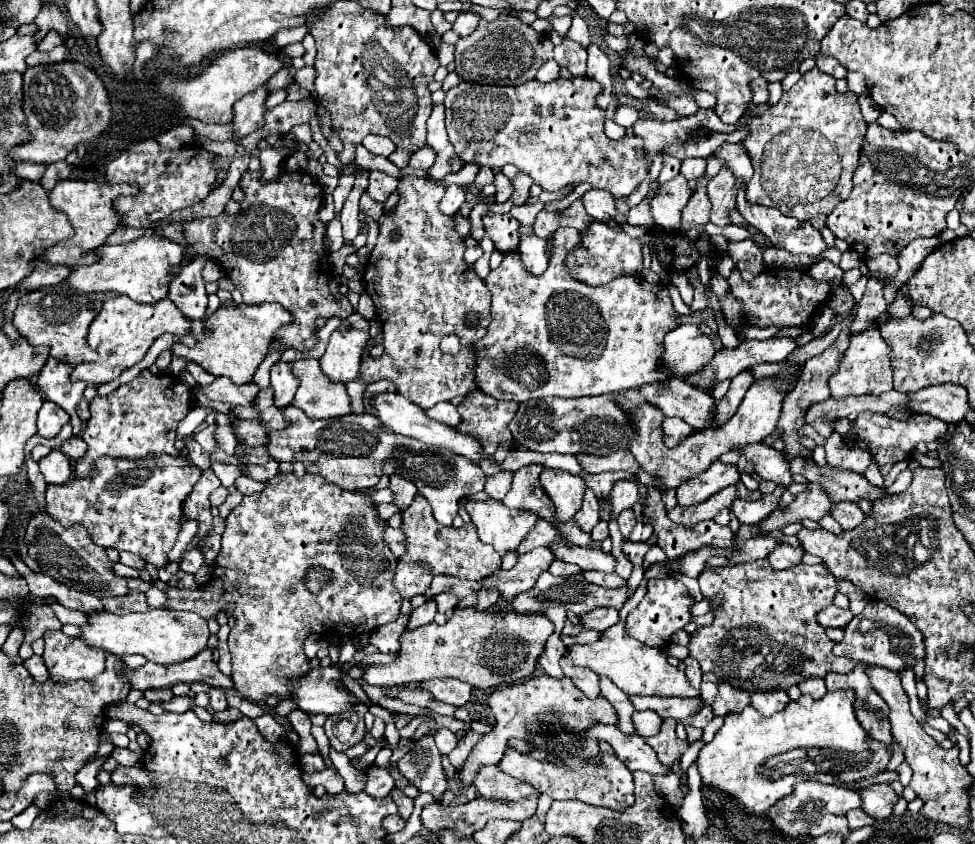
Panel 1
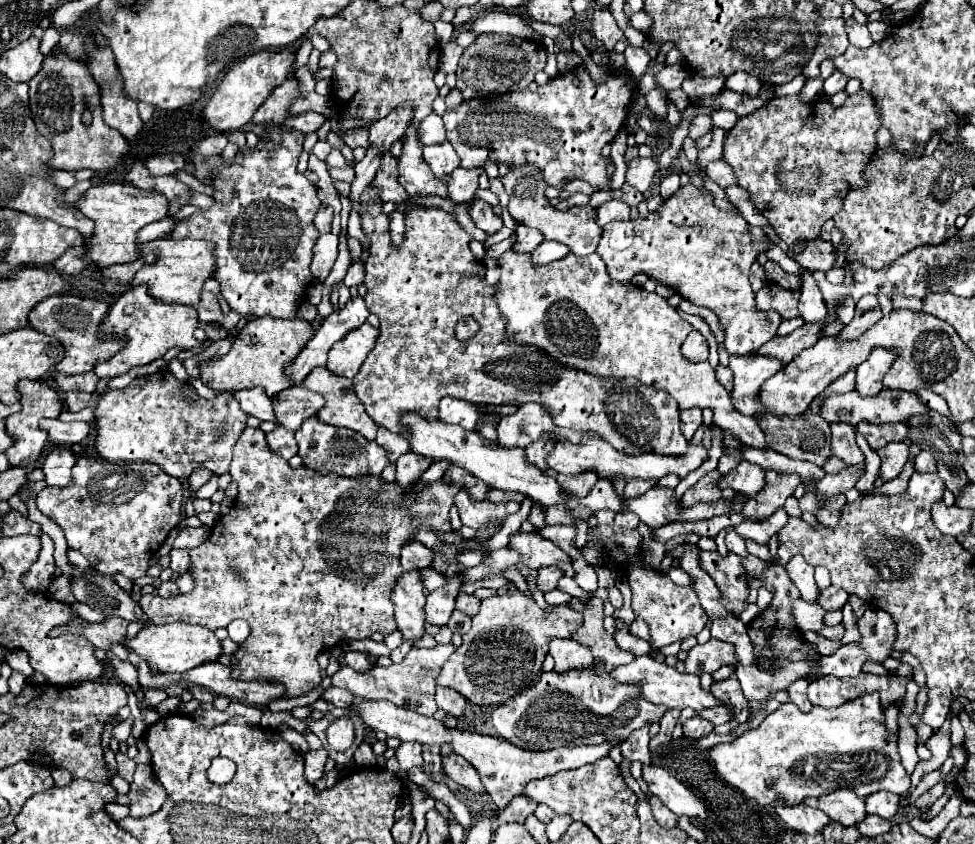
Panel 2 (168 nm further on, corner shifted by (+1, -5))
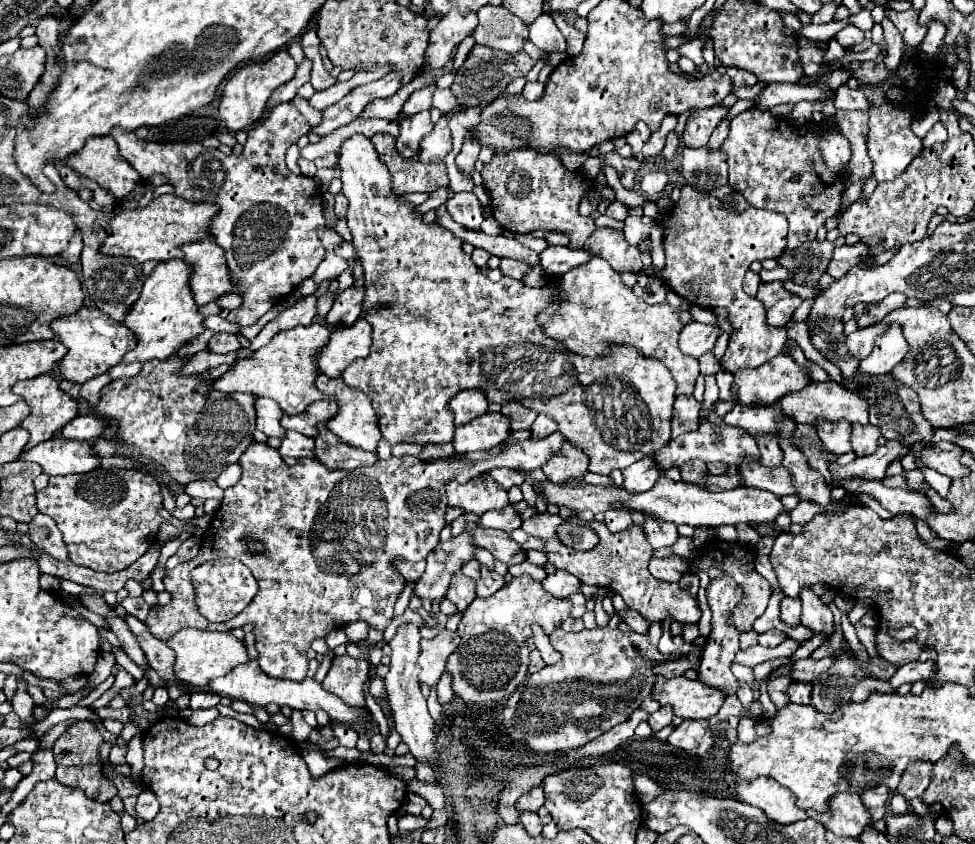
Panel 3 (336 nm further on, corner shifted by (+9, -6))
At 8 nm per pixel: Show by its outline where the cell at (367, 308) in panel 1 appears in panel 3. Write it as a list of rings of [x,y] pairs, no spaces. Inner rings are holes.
[[[352,286],[344,290],[336,300],[332,310],[326,316],[326,322],[330,328],[336,324],[352,324],[360,318],[364,304],[364,286]]]

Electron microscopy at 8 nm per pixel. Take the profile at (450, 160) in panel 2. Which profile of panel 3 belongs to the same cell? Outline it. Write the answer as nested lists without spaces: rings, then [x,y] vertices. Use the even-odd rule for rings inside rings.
[[[442,116],[434,124],[434,130],[422,140],[420,158],[424,162],[428,162],[432,158],[444,160],[444,156],[450,152],[450,148],[452,148],[452,134],[450,134],[450,128],[448,128],[448,118]]]

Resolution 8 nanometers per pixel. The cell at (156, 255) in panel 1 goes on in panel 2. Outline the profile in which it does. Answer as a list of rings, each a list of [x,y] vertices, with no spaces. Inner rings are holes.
[[[156,239],[140,245],[140,257],[152,253],[156,259],[154,263],[144,263],[140,271],[136,271],[130,289],[138,285],[146,285],[150,297],[162,301],[162,303],[182,303],[182,305],[196,305],[200,301],[202,283],[212,277],[214,257],[212,257],[214,245],[210,241],[194,241],[194,239]]]

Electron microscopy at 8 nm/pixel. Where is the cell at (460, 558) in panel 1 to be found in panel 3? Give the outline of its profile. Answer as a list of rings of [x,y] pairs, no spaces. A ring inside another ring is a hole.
[[[402,624],[398,628],[398,634],[388,642],[392,648],[392,656],[390,656],[392,662],[390,662],[390,670],[384,678],[384,684],[386,684],[386,692],[388,692],[392,716],[394,716],[394,726],[396,726],[396,732],[402,736],[402,742],[408,744],[410,754],[416,760],[432,762],[434,758],[438,758],[436,722],[430,718],[428,708],[426,708],[426,698],[420,692],[420,682],[418,682],[420,666],[416,662],[418,652],[420,652],[418,642],[420,642],[420,634],[418,634],[416,624]]]

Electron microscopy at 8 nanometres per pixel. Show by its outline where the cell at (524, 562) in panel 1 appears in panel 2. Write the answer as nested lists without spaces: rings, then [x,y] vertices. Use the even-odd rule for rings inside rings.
[[[540,567],[540,571],[536,571],[536,587],[540,591],[550,591],[556,587],[562,575],[564,573],[558,567]]]

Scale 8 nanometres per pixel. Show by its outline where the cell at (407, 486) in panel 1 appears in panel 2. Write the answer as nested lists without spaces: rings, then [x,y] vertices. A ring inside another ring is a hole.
[[[412,451],[400,455],[396,461],[396,483],[404,483],[404,487],[408,487],[408,483],[416,483],[416,479],[420,479],[420,475],[430,467],[430,463],[432,459]]]

